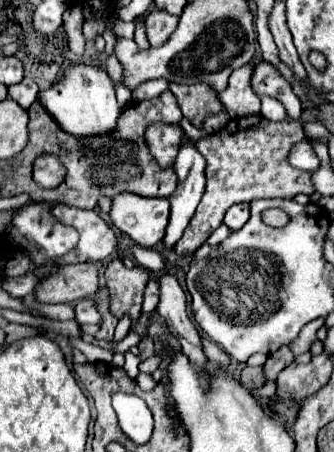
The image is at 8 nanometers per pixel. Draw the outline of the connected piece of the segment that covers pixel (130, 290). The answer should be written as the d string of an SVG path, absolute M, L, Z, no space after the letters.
M112 259L106 265L104 277L110 291L110 313L118 319L128 315L132 319L132 325L136 325L150 273L144 267L128 269L122 259Z

